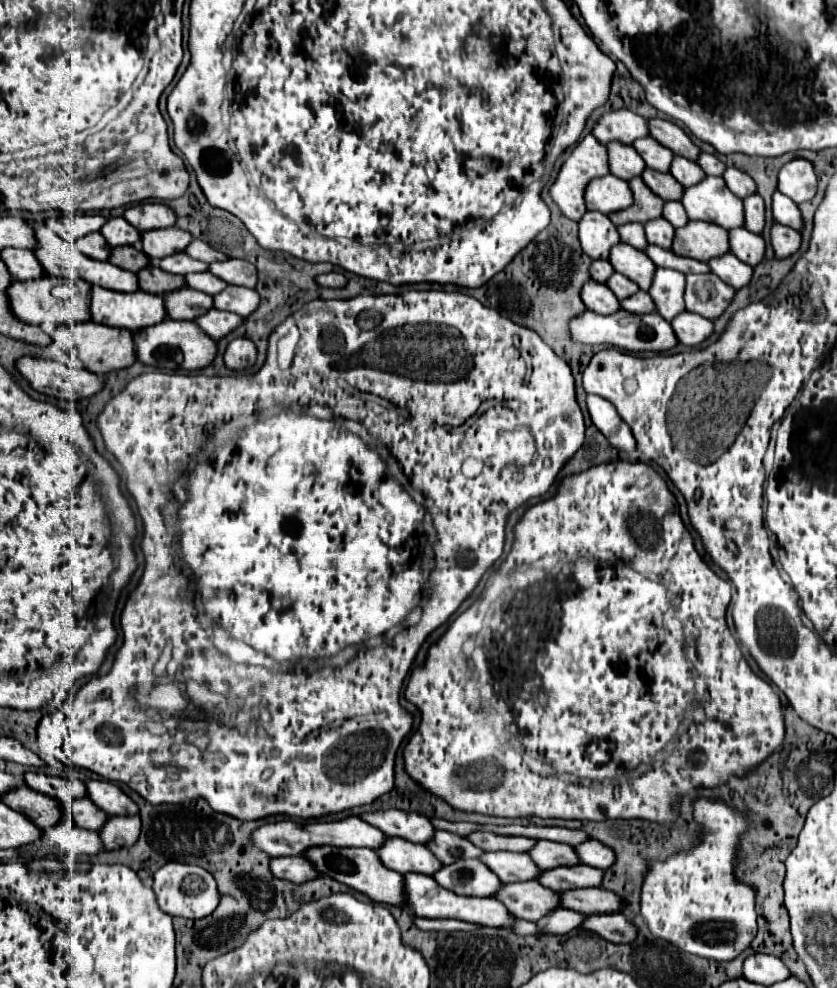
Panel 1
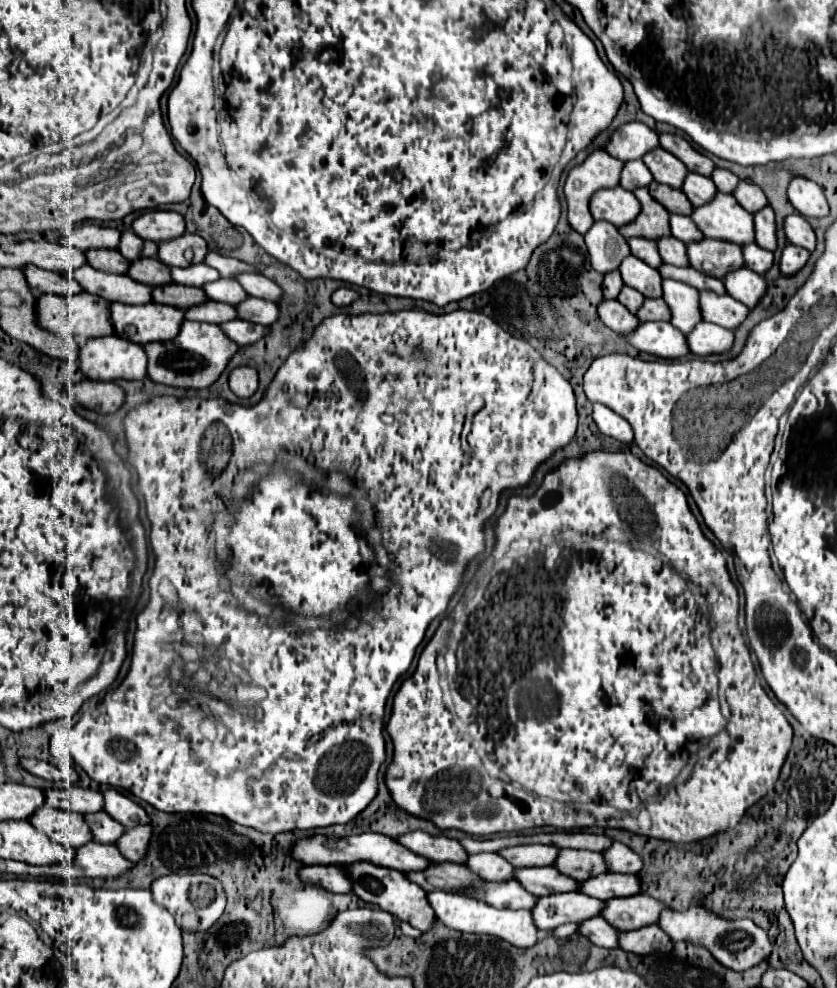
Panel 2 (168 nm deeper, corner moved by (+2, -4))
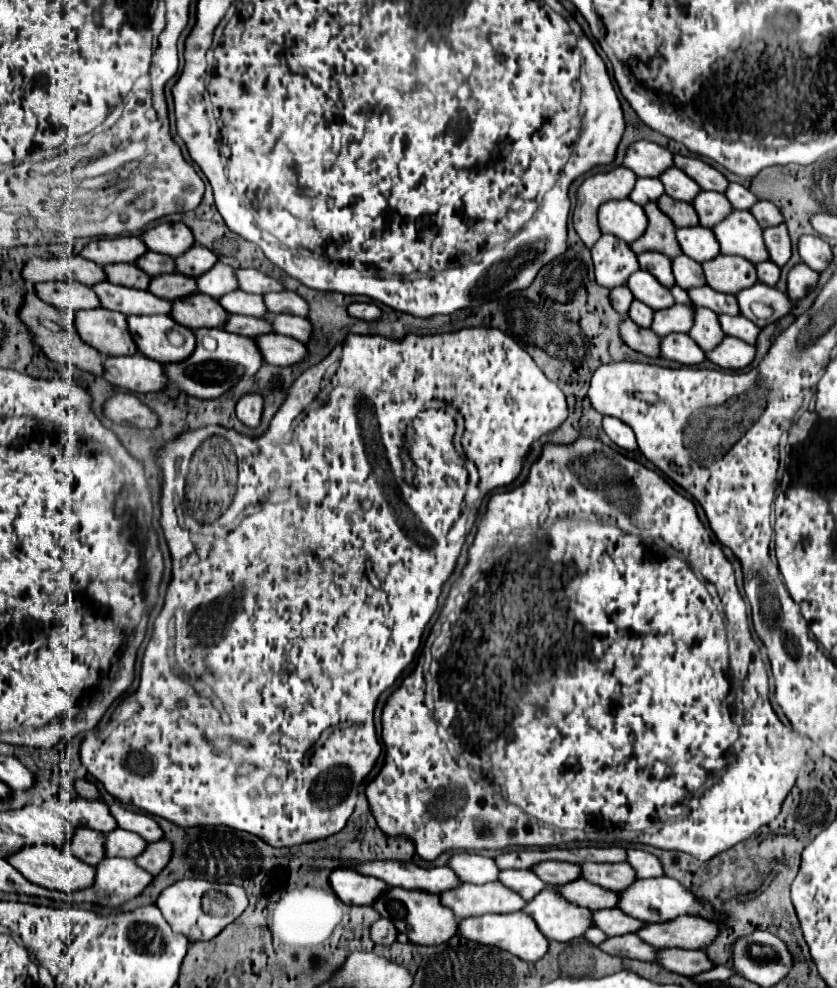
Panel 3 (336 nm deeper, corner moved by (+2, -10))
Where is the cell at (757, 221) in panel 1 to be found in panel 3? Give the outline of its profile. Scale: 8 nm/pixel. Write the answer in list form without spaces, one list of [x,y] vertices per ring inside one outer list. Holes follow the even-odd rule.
[[[780,224],[780,226],[774,226],[774,228],[766,228],[764,230],[764,242],[766,242],[766,248],[770,252],[772,262],[782,268],[792,256],[792,244],[790,244],[790,236],[788,236],[786,224]]]

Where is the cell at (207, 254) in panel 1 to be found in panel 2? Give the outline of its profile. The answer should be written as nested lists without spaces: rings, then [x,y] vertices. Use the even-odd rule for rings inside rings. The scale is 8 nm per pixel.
[[[208,252],[208,254],[206,254],[206,258],[204,258],[204,264],[208,264],[208,266],[216,268],[216,270],[220,272],[220,276],[222,276],[222,278],[230,278],[230,276],[240,274],[240,272],[246,272],[246,270],[256,272],[256,268],[252,268],[252,266],[248,266],[248,264],[244,264],[244,262],[236,260],[236,258],[220,256],[220,254],[216,254],[216,252]]]

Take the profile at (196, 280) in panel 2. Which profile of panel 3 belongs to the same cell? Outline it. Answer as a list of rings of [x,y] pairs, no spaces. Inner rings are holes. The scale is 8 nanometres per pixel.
[[[218,262],[212,270],[208,270],[206,274],[202,274],[198,280],[198,290],[202,294],[210,294],[212,298],[220,298],[228,292],[238,290],[236,284],[236,270],[232,266],[226,266],[222,262]]]

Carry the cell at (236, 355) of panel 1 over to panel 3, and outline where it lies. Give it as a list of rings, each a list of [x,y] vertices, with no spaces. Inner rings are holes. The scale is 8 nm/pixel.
[[[246,394],[236,404],[236,416],[248,428],[258,428],[262,418],[262,396],[260,394]]]

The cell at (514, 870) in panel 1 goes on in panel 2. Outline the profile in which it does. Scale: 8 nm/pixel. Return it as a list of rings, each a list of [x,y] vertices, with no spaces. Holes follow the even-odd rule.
[[[552,866],[542,868],[516,868],[514,880],[518,880],[524,890],[528,890],[534,896],[548,896],[556,892],[572,892],[578,890],[576,880],[560,874]]]

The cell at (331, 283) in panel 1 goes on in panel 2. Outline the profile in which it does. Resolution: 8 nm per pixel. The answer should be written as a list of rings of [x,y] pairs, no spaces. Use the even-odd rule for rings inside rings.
[[[338,288],[334,294],[332,294],[332,302],[336,304],[336,306],[348,306],[354,298],[358,298],[358,294],[354,292],[354,290],[350,290],[350,288]]]

